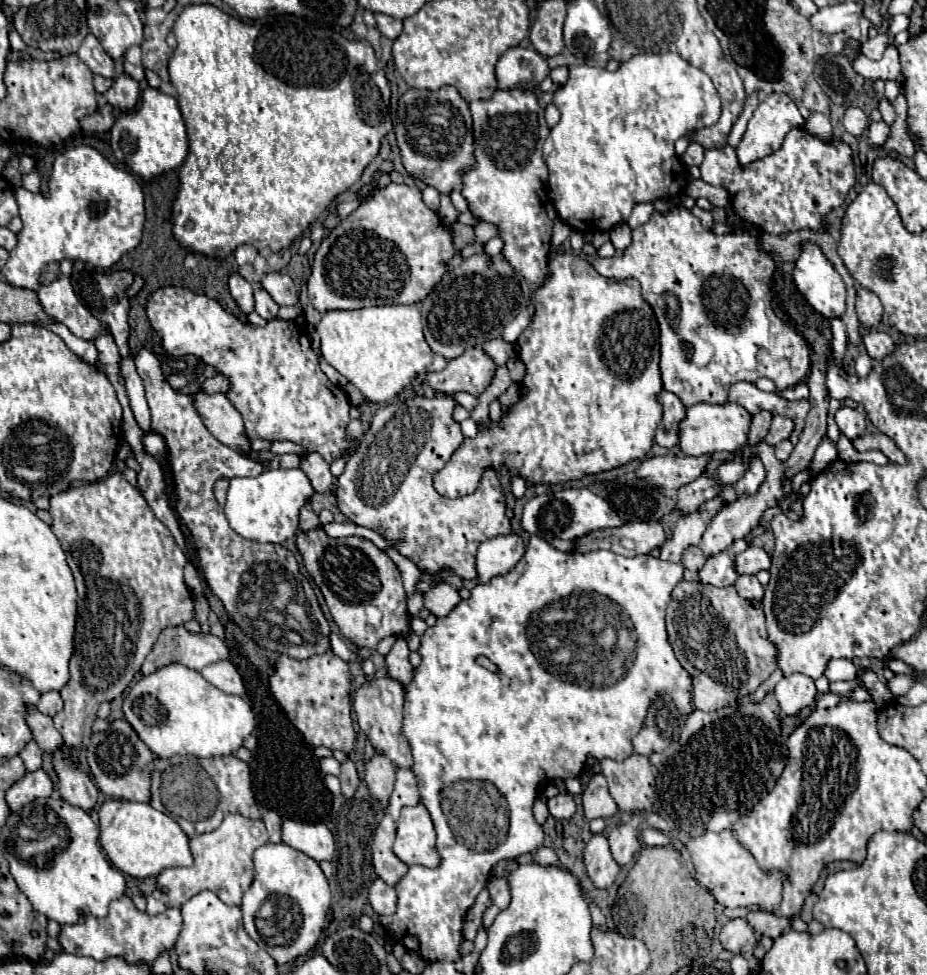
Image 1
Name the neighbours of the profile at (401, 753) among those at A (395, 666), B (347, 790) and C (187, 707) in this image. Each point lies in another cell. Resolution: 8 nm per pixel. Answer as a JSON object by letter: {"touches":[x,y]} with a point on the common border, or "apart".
{"A":{"touches":[397,681]},"B":"apart","C":"apart"}

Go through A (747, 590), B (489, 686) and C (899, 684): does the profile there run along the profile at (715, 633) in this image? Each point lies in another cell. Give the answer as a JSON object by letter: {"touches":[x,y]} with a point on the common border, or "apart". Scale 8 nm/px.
{"A":{"touches":[744,597]},"B":{"touches":[672,646]},"C":"apart"}

